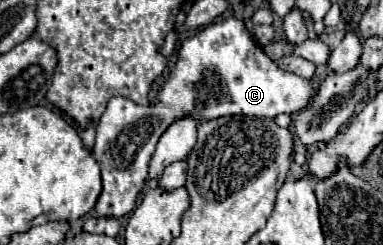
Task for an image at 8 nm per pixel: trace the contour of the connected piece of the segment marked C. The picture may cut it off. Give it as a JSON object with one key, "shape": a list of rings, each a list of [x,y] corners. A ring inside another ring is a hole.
{"shape":[[[226,18],[200,28],[196,34],[182,40],[178,60],[164,80],[156,102],[140,106],[122,96],[112,96],[108,100],[106,110],[98,118],[94,144],[94,156],[102,170],[102,194],[96,202],[96,214],[120,218],[134,210],[136,198],[146,184],[148,162],[156,142],[176,120],[192,116],[202,124],[234,114],[276,118],[278,114],[296,114],[304,110],[312,96],[312,80],[276,66],[240,18]]]}

